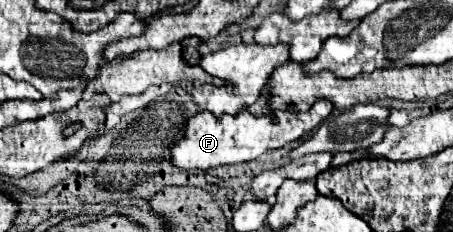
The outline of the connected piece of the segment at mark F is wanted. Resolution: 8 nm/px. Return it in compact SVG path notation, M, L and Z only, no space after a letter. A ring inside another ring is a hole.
M316 101L316 105L312 105L312 109L306 113L274 111L274 113L264 113L262 117L256 117L250 111L244 111L236 117L222 117L220 121L216 121L212 113L198 113L188 119L182 137L174 143L170 151L170 163L184 171L190 171L190 169L206 171L220 165L252 161L268 149L278 149L290 141L306 137L332 113L332 109L334 107L330 101Z

